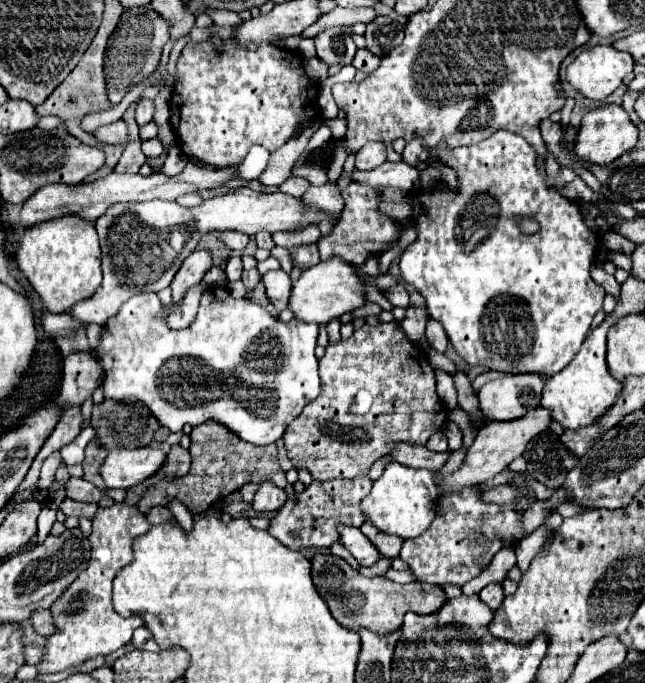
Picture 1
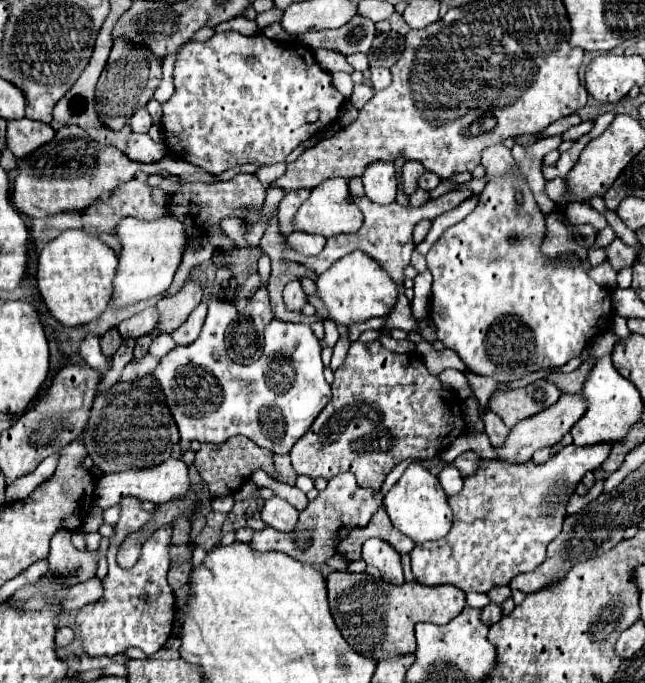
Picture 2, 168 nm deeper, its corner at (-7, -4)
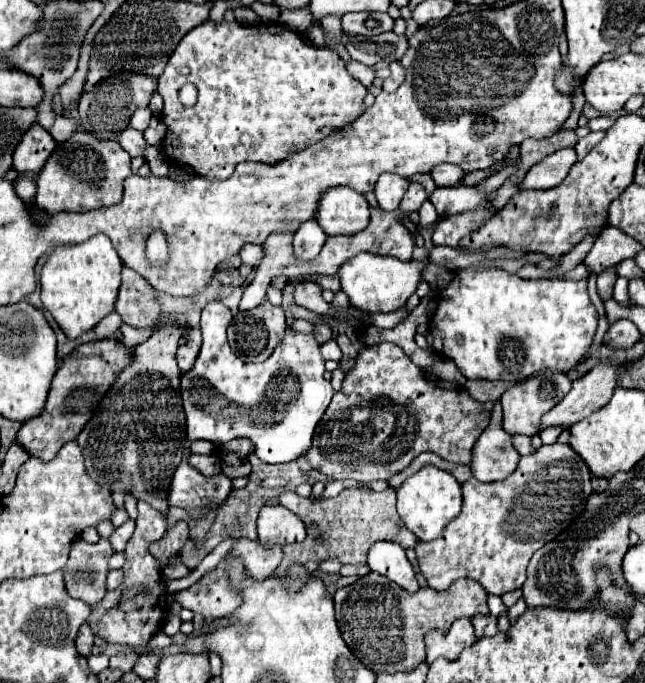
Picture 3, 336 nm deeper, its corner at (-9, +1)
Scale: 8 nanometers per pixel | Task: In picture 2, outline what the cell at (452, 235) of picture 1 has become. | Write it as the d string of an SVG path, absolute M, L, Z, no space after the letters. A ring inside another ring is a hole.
M494 145L492 149L486 149L482 153L482 165L486 167L486 177L488 177L488 185L486 189L482 191L480 195L480 203L478 207L466 217L462 219L460 223L448 227L440 239L432 245L432 249L428 251L426 255L426 261L428 261L428 269L434 277L434 283L432 283L432 301L430 301L430 319L436 327L436 335L438 339L444 343L446 349L452 349L458 353L458 357L464 361L464 365L468 367L468 371L476 373L476 375L484 375L484 377L492 377L496 379L498 383L510 383L510 381L516 381L516 379L522 379L530 373L536 373L540 369L548 369L548 367L562 367L566 365L570 359L578 357L584 347L600 333L604 333L610 325L610 319L608 315L612 315L612 301L610 301L610 293L608 289L600 287L598 283L594 283L586 271L582 267L568 267L568 265L562 265L558 261L552 261L548 257L544 257L540 253L540 245L542 245L542 239L546 235L546 221L544 221L544 215L542 211L538 209L534 197L532 197L532 191L530 187L526 185L526 181L514 173L514 161L512 161L512 155L510 155L510 149L506 149L504 145ZM520 191L522 197L520 201L514 197L514 193ZM512 233L518 233L518 239L512 239Z

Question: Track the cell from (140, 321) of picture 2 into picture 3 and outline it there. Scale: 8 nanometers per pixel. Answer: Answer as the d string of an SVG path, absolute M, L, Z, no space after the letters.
M112 312L104 320L100 320L100 324L94 328L96 330L96 336L98 338L110 338L120 328L120 324L122 324L122 318L116 312Z

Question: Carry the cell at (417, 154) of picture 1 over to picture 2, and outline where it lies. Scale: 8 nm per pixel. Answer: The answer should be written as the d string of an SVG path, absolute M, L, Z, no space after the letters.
M408 161L402 167L402 189L406 195L412 195L418 189L418 179L424 173L424 167L416 161Z

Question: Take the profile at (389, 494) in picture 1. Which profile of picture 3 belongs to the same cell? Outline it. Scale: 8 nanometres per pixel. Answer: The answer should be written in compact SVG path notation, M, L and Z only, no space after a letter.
M432 464L408 476L396 490L396 494L398 494L398 514L402 522L420 540L434 540L442 532L442 528L460 514L462 508L462 492L458 480Z

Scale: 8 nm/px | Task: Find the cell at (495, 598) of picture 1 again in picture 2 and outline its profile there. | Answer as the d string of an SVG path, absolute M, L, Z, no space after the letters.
M490 603L488 607L484 607L484 609L482 609L480 621L482 621L484 625L494 625L494 623L498 623L500 619L502 619L502 611L500 611L500 605L496 605L496 603Z

